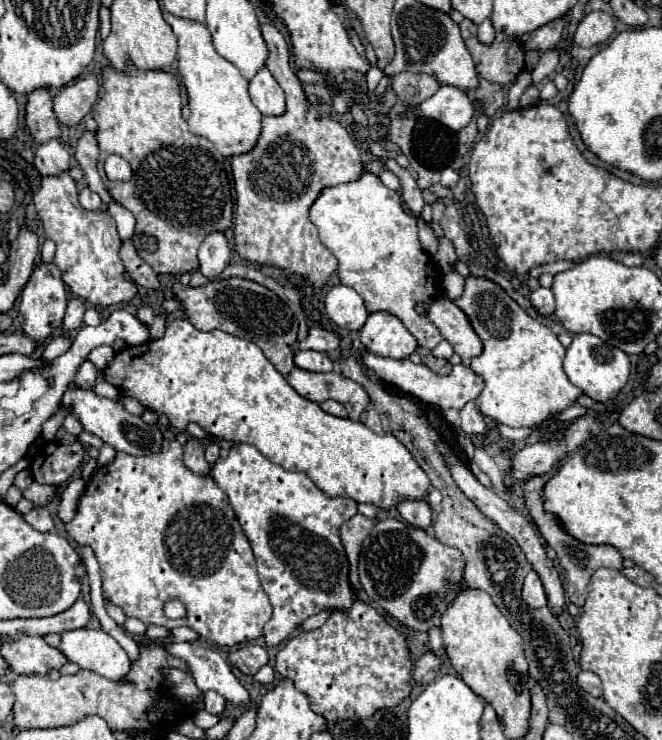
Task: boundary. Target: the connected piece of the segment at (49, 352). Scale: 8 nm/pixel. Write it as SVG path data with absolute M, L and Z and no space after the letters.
M53 338L47 342L47 346L43 350L43 358L51 362L51 360L59 358L61 354L65 354L69 350L69 346L71 346L71 342L67 342L67 338Z

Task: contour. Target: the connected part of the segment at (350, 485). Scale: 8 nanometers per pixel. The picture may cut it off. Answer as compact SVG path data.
M177 318L167 326L163 338L149 340L141 346L129 346L115 354L111 364L105 368L105 380L157 414L165 414L171 426L179 432L183 432L189 422L197 422L213 436L255 446L263 456L285 470L305 472L325 496L343 496L359 504L373 504L381 510L391 510L397 502L405 502L405 498L427 500L431 488L427 474L393 434L379 436L361 422L325 414L319 404L301 398L263 356L261 348L249 340L221 330L199 332L189 320Z

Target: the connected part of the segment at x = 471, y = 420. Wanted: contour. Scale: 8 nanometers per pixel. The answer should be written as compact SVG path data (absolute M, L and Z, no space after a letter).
M475 400L467 402L461 410L461 430L465 434L477 434L477 436L487 436L489 426L479 410L479 404Z

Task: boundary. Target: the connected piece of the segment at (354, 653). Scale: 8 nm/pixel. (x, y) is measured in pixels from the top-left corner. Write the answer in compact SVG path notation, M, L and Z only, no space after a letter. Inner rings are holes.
M355 602L349 612L333 612L327 622L313 632L299 632L277 654L275 670L293 680L295 688L305 692L311 702L311 710L327 720L345 718L369 718L381 708L397 706L411 694L411 660L405 638L371 606Z

